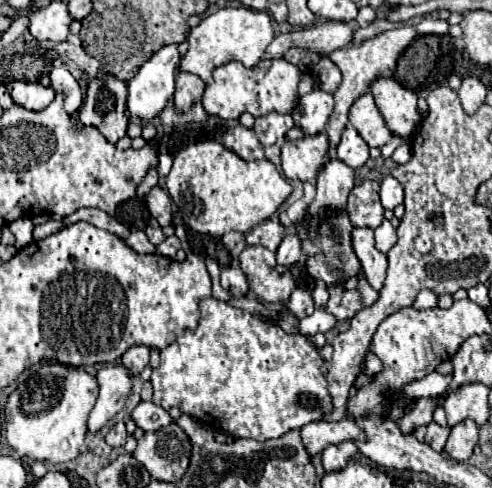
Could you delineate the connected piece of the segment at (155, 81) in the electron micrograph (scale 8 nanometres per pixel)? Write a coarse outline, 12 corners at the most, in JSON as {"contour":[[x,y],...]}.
{"contour":[[162,46],[128,82],[128,112],[154,120],[174,94],[178,46]]}

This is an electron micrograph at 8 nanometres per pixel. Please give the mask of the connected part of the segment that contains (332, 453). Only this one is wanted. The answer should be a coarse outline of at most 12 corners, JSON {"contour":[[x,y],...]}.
{"contour":[[354,442],[322,452],[326,472],[342,470],[356,452]]}

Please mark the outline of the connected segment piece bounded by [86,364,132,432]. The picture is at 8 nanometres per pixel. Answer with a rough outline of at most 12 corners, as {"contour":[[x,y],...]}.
{"contour":[[102,366],[96,374],[100,392],[92,408],[88,432],[124,408],[130,394],[126,368]]}

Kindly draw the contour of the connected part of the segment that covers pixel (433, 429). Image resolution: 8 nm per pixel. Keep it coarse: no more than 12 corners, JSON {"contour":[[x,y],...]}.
{"contour":[[436,422],[426,426],[426,442],[436,452],[444,450],[448,426]]}

